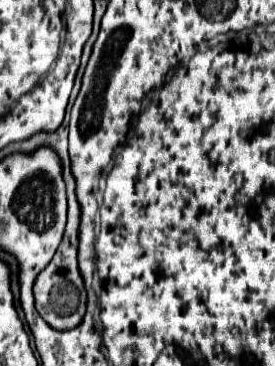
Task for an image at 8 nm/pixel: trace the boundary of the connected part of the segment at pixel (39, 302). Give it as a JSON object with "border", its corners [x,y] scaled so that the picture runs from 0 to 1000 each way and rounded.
{"border":[[[236,486],[244,503],[244,623],[229,645],[229,667],[215,672],[215,689],[193,699],[185,721],[135,754],[135,770],[120,781],[127,803],[127,842],[149,858],[149,869],[207,902],[265,902],[280,885],[302,880],[309,847],[316,847],[316,798],[302,776],[302,754],[280,727],[280,678],[287,678],[287,596],[295,596],[295,563],[280,557],[280,541],[265,530],[265,486]]]}

